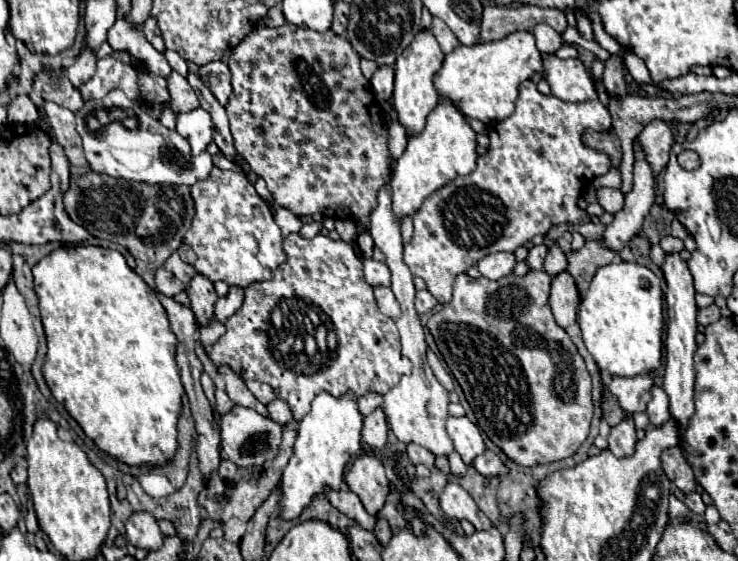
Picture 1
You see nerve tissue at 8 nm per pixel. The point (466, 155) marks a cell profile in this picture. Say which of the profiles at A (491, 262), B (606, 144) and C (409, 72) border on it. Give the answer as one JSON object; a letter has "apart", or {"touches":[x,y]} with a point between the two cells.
{"A":"apart","B":"apart","C":{"touches":[425,120]}}

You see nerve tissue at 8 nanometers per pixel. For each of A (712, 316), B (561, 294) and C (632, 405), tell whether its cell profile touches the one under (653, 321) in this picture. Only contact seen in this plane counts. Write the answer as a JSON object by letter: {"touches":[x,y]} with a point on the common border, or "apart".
{"A":"apart","B":{"touches":[577,310]},"C":{"touches":[629,377]}}

